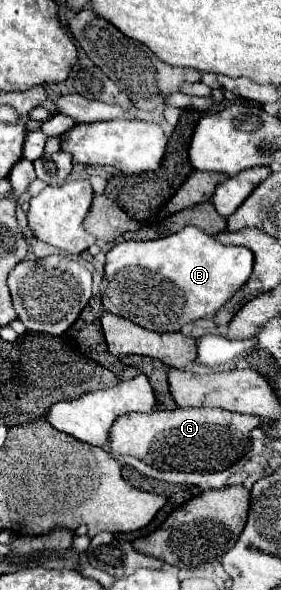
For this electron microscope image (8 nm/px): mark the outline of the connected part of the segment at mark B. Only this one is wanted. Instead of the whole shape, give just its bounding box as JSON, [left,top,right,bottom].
[101,226,253,332]

